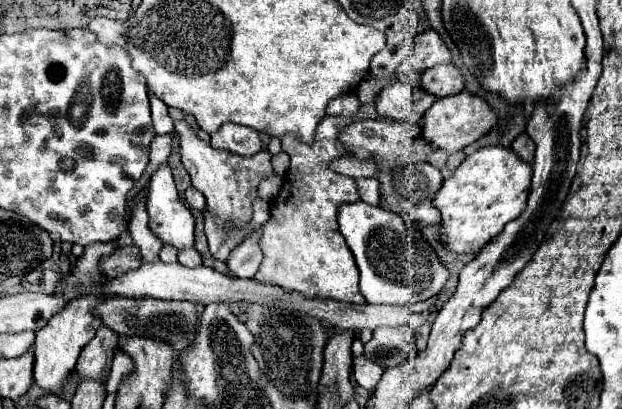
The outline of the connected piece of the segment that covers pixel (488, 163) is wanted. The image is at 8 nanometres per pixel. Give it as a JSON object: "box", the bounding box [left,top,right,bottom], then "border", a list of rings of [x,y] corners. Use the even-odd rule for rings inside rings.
{"box":[433,147,531,255],"border":[[[483,147],[477,153],[469,155],[455,171],[451,177],[443,179],[443,185],[439,193],[433,197],[433,205],[441,213],[441,223],[437,225],[437,239],[439,243],[449,249],[455,255],[477,255],[493,237],[497,237],[503,227],[519,217],[527,205],[527,195],[529,195],[529,181],[531,181],[531,167],[527,163],[519,163],[515,159],[515,153],[505,147]]]}

